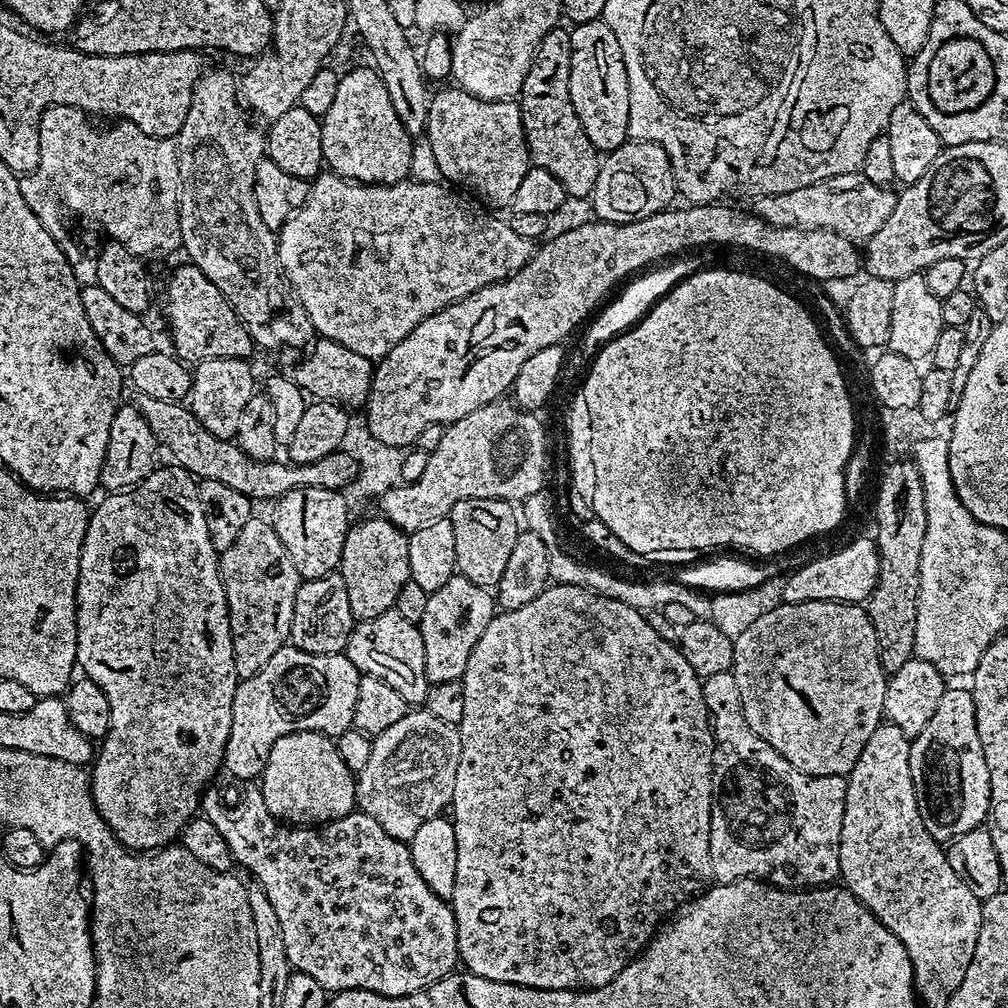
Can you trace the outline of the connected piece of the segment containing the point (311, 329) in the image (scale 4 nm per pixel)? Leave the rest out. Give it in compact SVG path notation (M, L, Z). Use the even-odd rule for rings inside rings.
M216 68L205 71L194 86L192 101L186 118L180 122L180 134L175 137L180 175L180 243L187 259L230 302L238 318L252 336L257 349L276 352L279 348L304 348L317 339L316 327L306 314L306 306L296 297L296 291L284 277L280 261L280 245L277 233L262 222L258 214L258 202L254 202L254 170L266 156L266 136L252 125L253 117L242 103L242 92L238 80L228 72Z

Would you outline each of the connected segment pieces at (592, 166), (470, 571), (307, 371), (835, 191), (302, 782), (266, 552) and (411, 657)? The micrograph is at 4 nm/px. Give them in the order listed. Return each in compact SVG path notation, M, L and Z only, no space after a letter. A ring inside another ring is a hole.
M557 26L542 38L534 62L530 62L530 70L526 70L518 103L531 163L542 170L550 170L554 178L562 182L565 197L580 200L583 196L584 199L591 197L598 182L602 156L594 142L586 138L586 130L582 130L582 122L578 122L578 114L574 114L574 102L570 102L571 37L567 27Z
M466 498L462 502L454 502L452 513L447 519L454 526L454 558L456 570L459 575L466 577L474 586L482 586L489 590L495 590L498 582L502 582L502 573L506 571L506 562L510 559L510 553L514 551L514 542L522 531L518 523L518 512L511 503L498 498Z
M323 338L311 345L308 354L305 360L293 366L290 379L313 401L331 400L349 410L363 409L367 405L372 389L373 361L367 360L362 354L354 354L354 350L346 350L346 346L338 342Z
M857 170L846 174L834 174L825 180L798 186L798 190L790 190L773 196L761 195L754 212L760 219L773 224L776 228L825 228L842 234L847 240L867 242L874 234L878 234L882 222L886 222L886 218L890 218L890 213L894 211L897 193L891 192L892 190L891 187L875 184L870 178L864 176L863 171Z
M295 732L282 738L270 750L270 758L258 780L258 787L264 796L266 810L274 818L289 826L319 826L331 820L341 820L354 808L354 774L342 762L335 746L329 746L329 737L321 732Z
M254 514L238 539L219 553L220 581L228 603L228 621L232 631L232 649L236 675L243 678L258 674L278 649L290 640L290 622L294 618L294 594L301 578L282 546L271 519Z
M393 610L378 614L378 618L359 621L348 639L346 655L363 675L382 678L386 686L394 686L394 690L398 690L398 694L402 694L409 705L423 705L429 686L426 678L426 650L420 629L417 624L410 622L410 618L402 618L402 614Z

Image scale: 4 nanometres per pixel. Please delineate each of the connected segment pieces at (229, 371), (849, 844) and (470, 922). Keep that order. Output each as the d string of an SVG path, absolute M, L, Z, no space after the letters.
M210 358L195 365L191 369L192 388L190 407L192 412L210 430L210 434L218 434L218 438L232 440L238 430L238 422L242 419L242 410L246 410L246 402L257 391L256 380L252 377L252 368L247 359Z
M881 722L874 730L874 734L870 734L870 742L866 742L858 762L848 773L846 777L848 782L846 810L842 814L839 879L842 881L843 887L847 888L865 908L870 909L878 918L878 922L882 922L882 926L886 926L886 930L890 930L890 934L894 934L894 938L898 938L898 942L902 942L906 946L908 956L912 960L912 975L916 982L917 993L923 999L925 996L928 1000L946 1002L955 994L958 986L962 986L962 978L966 978L966 970L974 958L978 934L984 921L980 909L982 902L973 894L970 886L966 886L966 882L962 882L962 878L958 878L958 874L954 874L954 870L950 870L947 851L942 847L941 841L932 837L930 830L926 830L926 826L922 822L922 814L918 810L918 798L914 790L914 778L910 774L911 749L912 740L906 734L902 734L902 730L898 730L898 726L894 726L891 722Z
M553 583L545 588L542 594L538 594L538 598L534 598L534 602L526 602L526 606L518 606L518 610L510 610L509 612L497 611L490 626L486 626L486 630L482 630L482 638L478 638L478 642L470 654L470 662L464 671L462 683L464 705L462 706L462 722L458 726L462 738L462 754L458 758L458 774L454 778L454 794L450 805L450 819L458 842L458 870L454 882L454 894L450 898L450 903L458 926L459 959L462 961L463 967L467 971L473 972L475 976L503 984L515 984L522 988L587 990L606 986L631 960L639 957L648 941L656 935L665 917L675 913L681 904L691 900L693 896L705 891L714 880L712 863L710 862L714 738L712 737L712 727L708 721L701 677L697 676L694 670L690 670L690 662L686 662L679 647L666 642L666 638L662 638L662 634L658 634L658 630L654 630L654 626L650 626L650 622L646 622L644 612L641 609L631 608L626 602L602 596L590 588Z

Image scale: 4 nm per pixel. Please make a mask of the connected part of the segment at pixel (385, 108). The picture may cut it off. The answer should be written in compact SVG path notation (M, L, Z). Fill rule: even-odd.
M367 67L352 68L341 75L338 90L334 93L334 102L321 119L324 164L339 176L347 180L357 180L359 184L397 184L400 180L409 179L414 140L402 126L398 114L394 112L390 94L386 94L386 82L382 82L375 67Z

